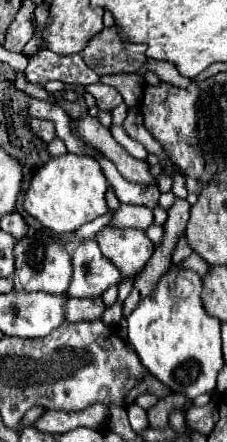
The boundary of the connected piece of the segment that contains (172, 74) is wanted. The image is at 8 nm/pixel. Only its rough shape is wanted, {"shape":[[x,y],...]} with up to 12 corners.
{"shape":[[148,59],[138,75],[156,73],[160,81],[188,87],[190,79],[182,77],[168,61]]}

